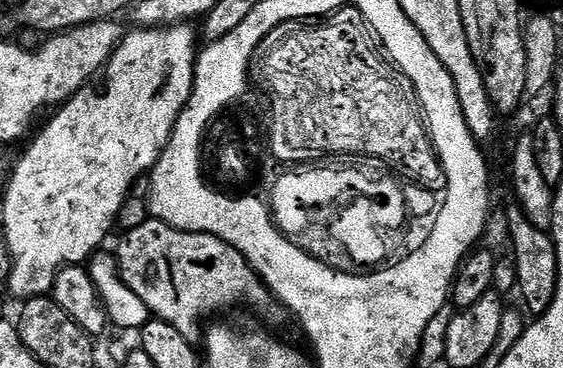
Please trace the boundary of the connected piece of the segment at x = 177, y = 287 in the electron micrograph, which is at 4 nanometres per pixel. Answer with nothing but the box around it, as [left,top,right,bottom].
[117,219,289,343]

